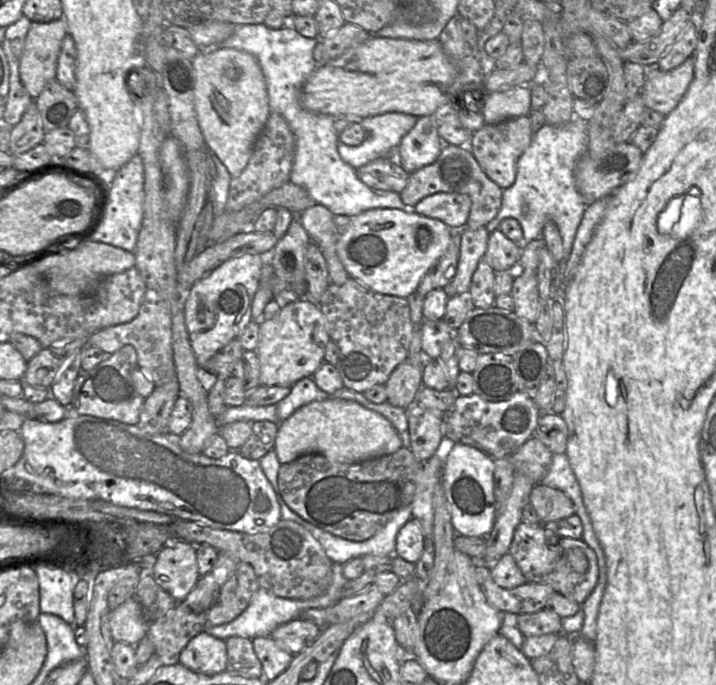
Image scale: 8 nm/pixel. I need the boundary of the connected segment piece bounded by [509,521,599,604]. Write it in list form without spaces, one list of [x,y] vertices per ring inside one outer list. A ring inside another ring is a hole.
[[[522,521],[515,529],[509,554],[514,558],[527,583],[542,583],[565,596],[567,599],[582,604],[595,588],[599,569],[595,552],[582,539],[563,537],[544,527],[544,523],[531,525]],[[572,548],[581,549],[587,558],[584,573],[572,570],[565,557],[565,551]]]

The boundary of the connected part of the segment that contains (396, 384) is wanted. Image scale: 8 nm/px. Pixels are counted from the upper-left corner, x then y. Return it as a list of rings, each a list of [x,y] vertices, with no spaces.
[[[408,361],[400,364],[385,383],[386,402],[392,406],[406,409],[423,387],[422,375],[422,365],[412,365]]]

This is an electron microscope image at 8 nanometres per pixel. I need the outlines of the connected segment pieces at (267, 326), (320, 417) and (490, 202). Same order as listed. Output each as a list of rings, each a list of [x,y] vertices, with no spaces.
[[[305,298],[283,304],[282,309],[274,318],[260,322],[259,341],[254,350],[260,363],[260,385],[291,387],[303,378],[313,377],[313,374],[324,363],[324,355],[330,340],[327,320],[318,304]]]
[[[341,399],[313,401],[300,407],[279,423],[274,443],[280,464],[292,462],[308,453],[321,454],[330,461],[351,464],[393,454],[402,447],[398,432],[386,417],[355,401]]]
[[[444,144],[434,163],[410,174],[409,182],[400,196],[405,205],[414,207],[423,198],[441,192],[466,194],[470,197],[471,208],[465,225],[470,230],[486,227],[501,208],[503,190],[485,174],[468,147]]]

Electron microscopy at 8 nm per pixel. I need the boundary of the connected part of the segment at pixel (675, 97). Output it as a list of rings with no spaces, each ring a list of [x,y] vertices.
[[[689,57],[669,71],[662,71],[657,66],[647,68],[640,92],[645,107],[664,116],[673,111],[693,80],[694,65],[694,57]]]

